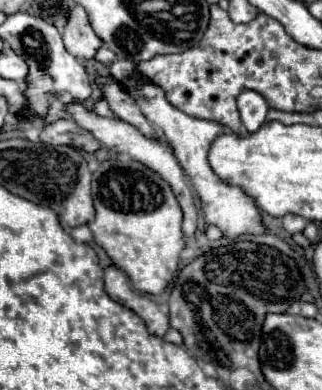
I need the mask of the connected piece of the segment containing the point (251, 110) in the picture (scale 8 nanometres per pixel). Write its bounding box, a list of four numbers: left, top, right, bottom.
[237,91,269,133]

